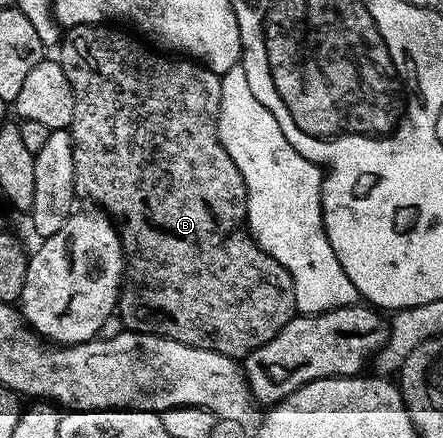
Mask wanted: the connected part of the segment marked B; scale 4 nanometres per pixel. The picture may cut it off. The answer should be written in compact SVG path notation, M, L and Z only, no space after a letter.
M109 24L71 26L64 31L59 43L59 51L61 50L59 61L71 84L71 92L75 96L75 116L68 128L73 138L75 164L73 193L78 199L90 198L93 201L90 203L94 207L100 208L112 218L113 225L117 227L117 234L121 238L121 247L125 250L125 276L121 283L121 297L117 299L116 313L126 331L159 334L163 338L170 338L188 346L214 350L228 358L244 359L252 350L274 338L294 318L298 309L295 304L295 284L287 268L283 268L279 260L275 260L258 248L257 242L247 229L247 188L243 184L243 176L239 168L235 168L235 160L227 156L227 148L223 148L217 135L217 117L221 111L222 75L208 70L196 60L186 60L181 56L166 56L150 48L144 41L138 40L132 33L129 35L124 32L129 33Z

